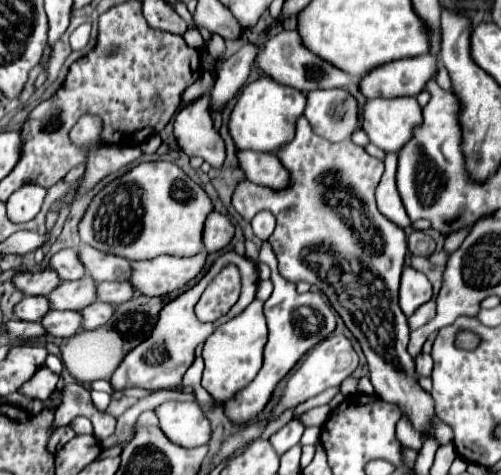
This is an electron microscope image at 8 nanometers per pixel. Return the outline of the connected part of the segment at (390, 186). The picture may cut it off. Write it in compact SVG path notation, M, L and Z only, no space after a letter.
M387 155L385 173L383 173L381 183L377 187L377 207L387 219L395 221L397 227L405 229L405 227L411 225L411 221L409 221L409 217L405 213L405 207L401 203L401 195L397 191L395 175L397 175L397 157L395 155Z

